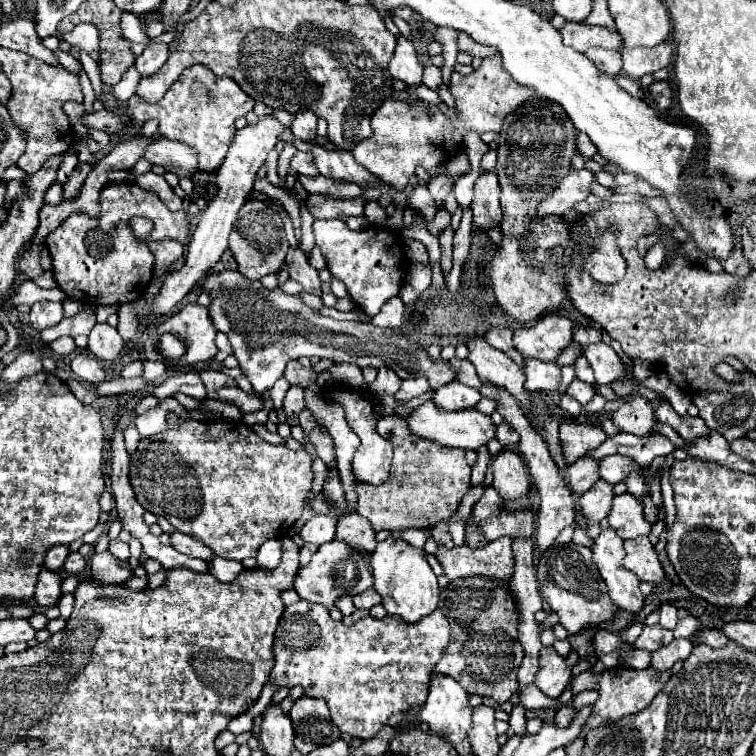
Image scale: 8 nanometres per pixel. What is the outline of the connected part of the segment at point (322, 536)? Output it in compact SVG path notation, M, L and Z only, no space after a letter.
M318 514L318 516L310 518L310 520L304 524L304 528L300 530L300 536L302 536L304 542L308 542L308 544L322 546L322 544L326 544L326 542L330 542L330 540L334 538L334 532L336 532L336 518Z

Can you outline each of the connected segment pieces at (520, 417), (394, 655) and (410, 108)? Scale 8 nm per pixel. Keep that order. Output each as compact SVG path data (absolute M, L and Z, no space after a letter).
M482 382L480 386L480 394L486 396L486 398L492 398L496 402L496 410L502 414L504 422L508 422L518 434L520 434L520 442L518 442L518 450L520 450L520 456L524 458L526 462L526 468L532 476L532 482L540 494L540 510L538 510L538 522L536 522L536 532L534 532L534 540L536 540L536 550L538 552L544 552L546 548L550 548L556 540L556 536L570 524L574 524L574 518L576 518L576 510L574 510L574 498L572 498L572 492L570 488L566 486L566 482L560 478L558 474L558 468L548 452L548 446L544 442L544 438L538 434L538 430L532 426L532 422L526 418L526 414L522 412L522 408L518 408L518 402L516 398L508 392L508 390L502 390L500 386L494 386L494 384L486 384Z
M298 600L284 608L284 614L278 622L272 648L274 668L270 672L270 682L274 682L276 690L302 686L306 696L326 700L332 720L340 732L348 732L350 736L358 738L374 738L382 726L388 724L392 714L410 712L426 702L430 674L440 660L448 638L450 626L440 610L434 610L416 624L406 624L398 616L384 616L382 620L366 616L352 626L346 626L344 622L332 620L330 612L322 604Z
M500 54L484 58L482 66L476 68L470 76L452 72L450 92L454 96L456 108L450 108L444 102L430 104L424 100L406 102L386 98L386 102L382 102L382 106L370 118L374 134L354 148L354 160L382 178L386 184L404 190L416 168L422 166L424 170L430 170L450 162L454 154L462 152L462 142L468 132L498 132L508 114L534 98L534 90L510 78L502 66Z

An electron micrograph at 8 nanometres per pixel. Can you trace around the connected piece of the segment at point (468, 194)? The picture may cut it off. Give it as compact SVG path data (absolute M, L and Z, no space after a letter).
M481 168L478 172L472 170L461 177L453 188L455 192L455 198L460 203L463 210L467 209L474 197L474 183L481 172Z

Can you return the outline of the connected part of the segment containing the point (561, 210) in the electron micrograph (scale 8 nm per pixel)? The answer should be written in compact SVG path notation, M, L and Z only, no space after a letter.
M586 168L582 170L570 170L568 176L562 178L562 182L552 188L552 192L540 202L538 216L544 218L548 214L566 214L572 210L572 206L580 200L586 200L590 194L590 184L594 182L594 174Z

